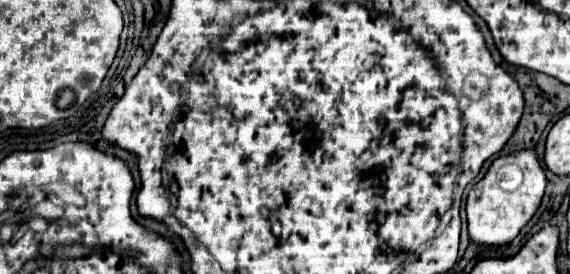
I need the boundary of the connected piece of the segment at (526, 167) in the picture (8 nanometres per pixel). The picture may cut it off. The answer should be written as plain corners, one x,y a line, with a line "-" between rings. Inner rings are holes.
534,149
526,151
516,151
512,155
498,157
488,173
474,185
474,189
468,195
468,235
474,245
490,245
490,247
500,247
500,245
510,245
522,227
534,217
538,211
542,197
544,197
544,187
546,187
546,177
544,171
536,159
-
502,167
514,167
514,189
504,189
500,185
498,171

